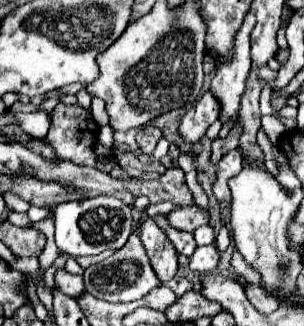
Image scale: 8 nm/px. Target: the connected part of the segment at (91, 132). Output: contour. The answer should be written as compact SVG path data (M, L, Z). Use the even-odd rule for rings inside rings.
M59 103L59 105L49 113L49 119L51 119L49 133L47 133L47 137L41 139L41 141L49 143L59 159L73 161L73 163L77 163L77 165L95 167L109 174L112 169L116 167L116 163L113 163L113 167L103 167L97 161L93 147L95 147L95 143L97 143L99 127L97 127L97 123L95 123L95 119L93 119L93 115L91 115L89 109L83 109L83 107L79 107L79 105ZM53 115L57 115L57 117L53 117Z

